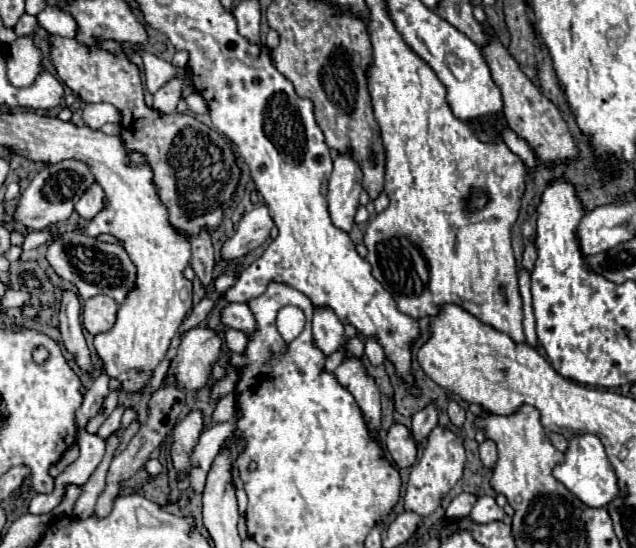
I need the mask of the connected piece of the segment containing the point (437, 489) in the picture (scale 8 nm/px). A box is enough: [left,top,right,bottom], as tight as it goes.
[403,427,465,517]

